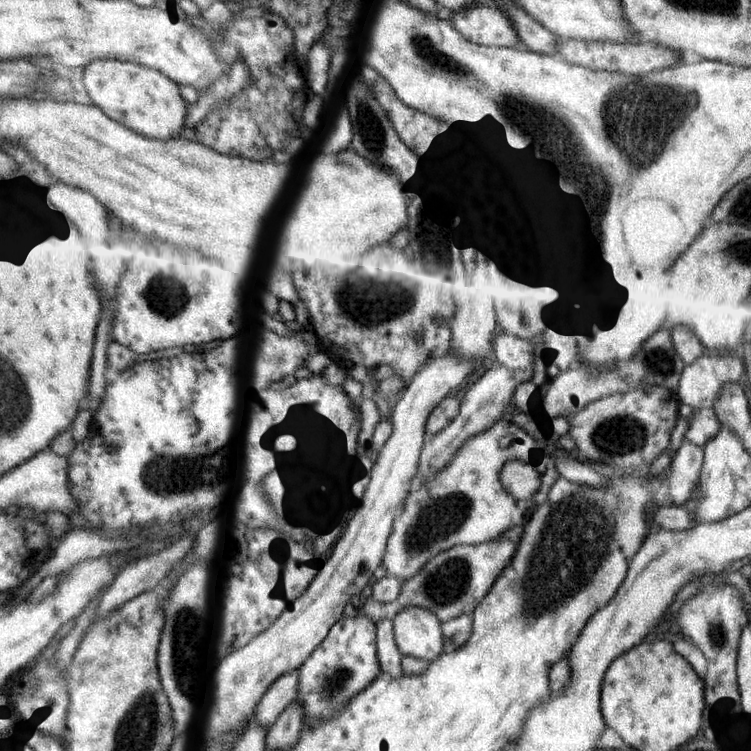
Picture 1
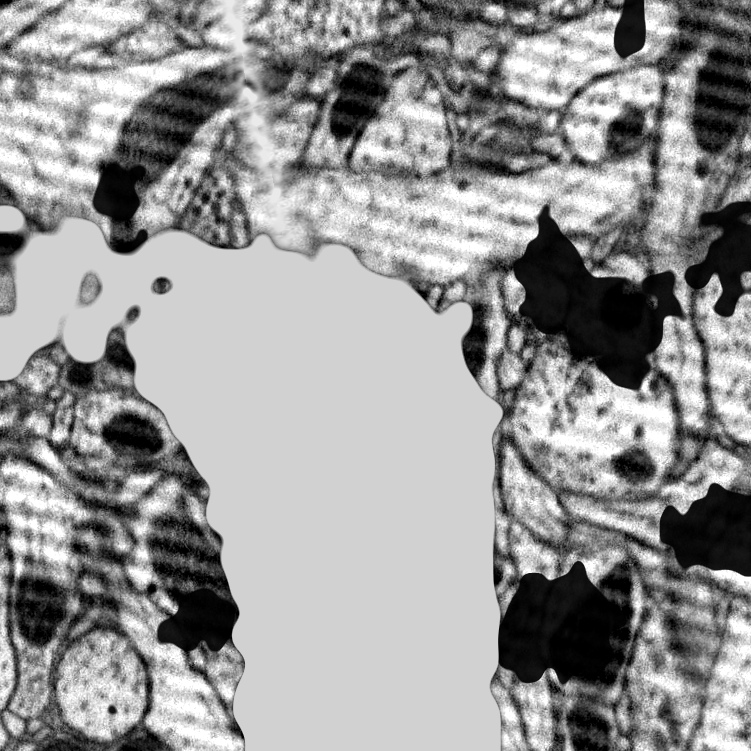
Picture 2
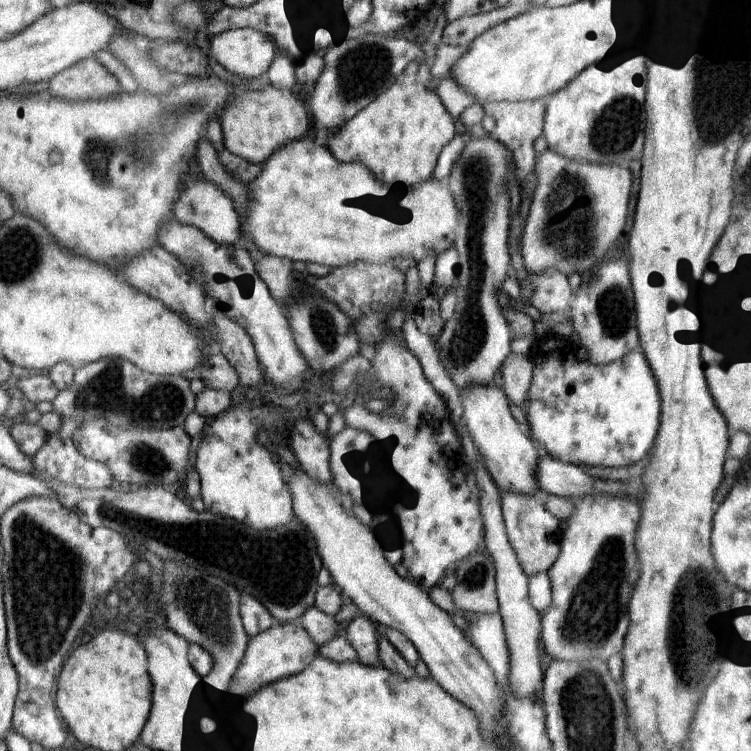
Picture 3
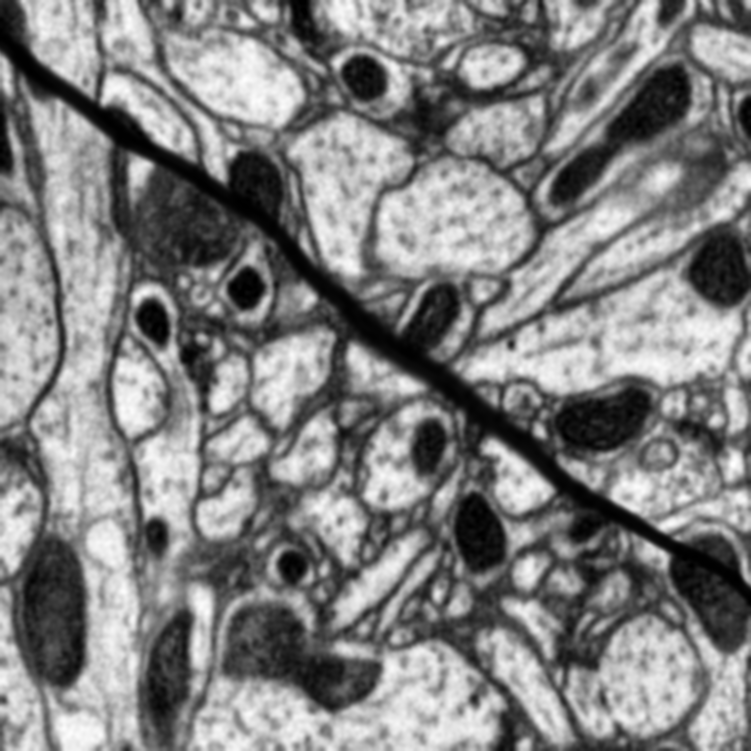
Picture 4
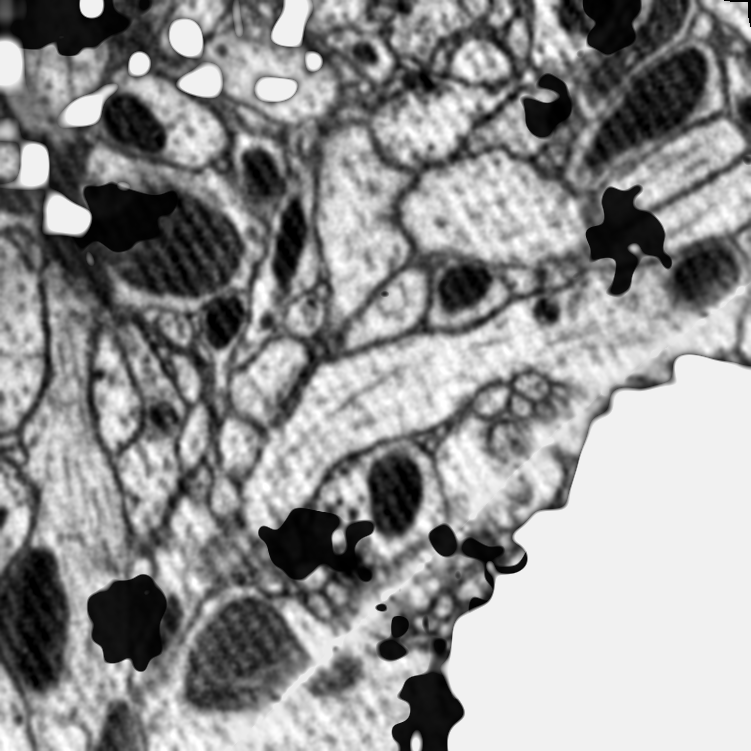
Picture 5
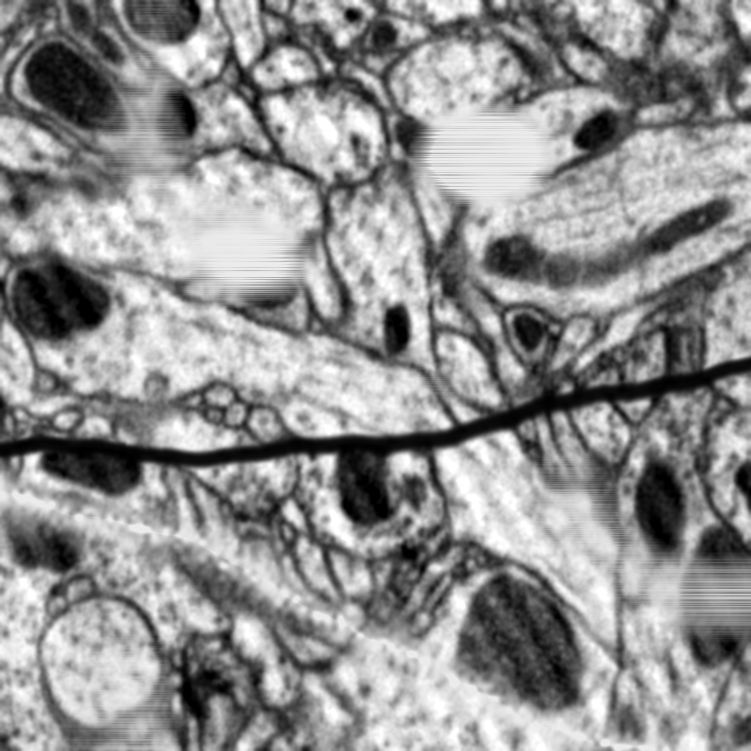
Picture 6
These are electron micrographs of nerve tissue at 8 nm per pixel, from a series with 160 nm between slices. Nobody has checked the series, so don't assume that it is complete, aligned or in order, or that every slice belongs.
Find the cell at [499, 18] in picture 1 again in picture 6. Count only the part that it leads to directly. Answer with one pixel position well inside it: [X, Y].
[287, 66]

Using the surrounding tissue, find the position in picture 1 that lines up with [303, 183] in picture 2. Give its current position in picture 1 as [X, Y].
[408, 163]

